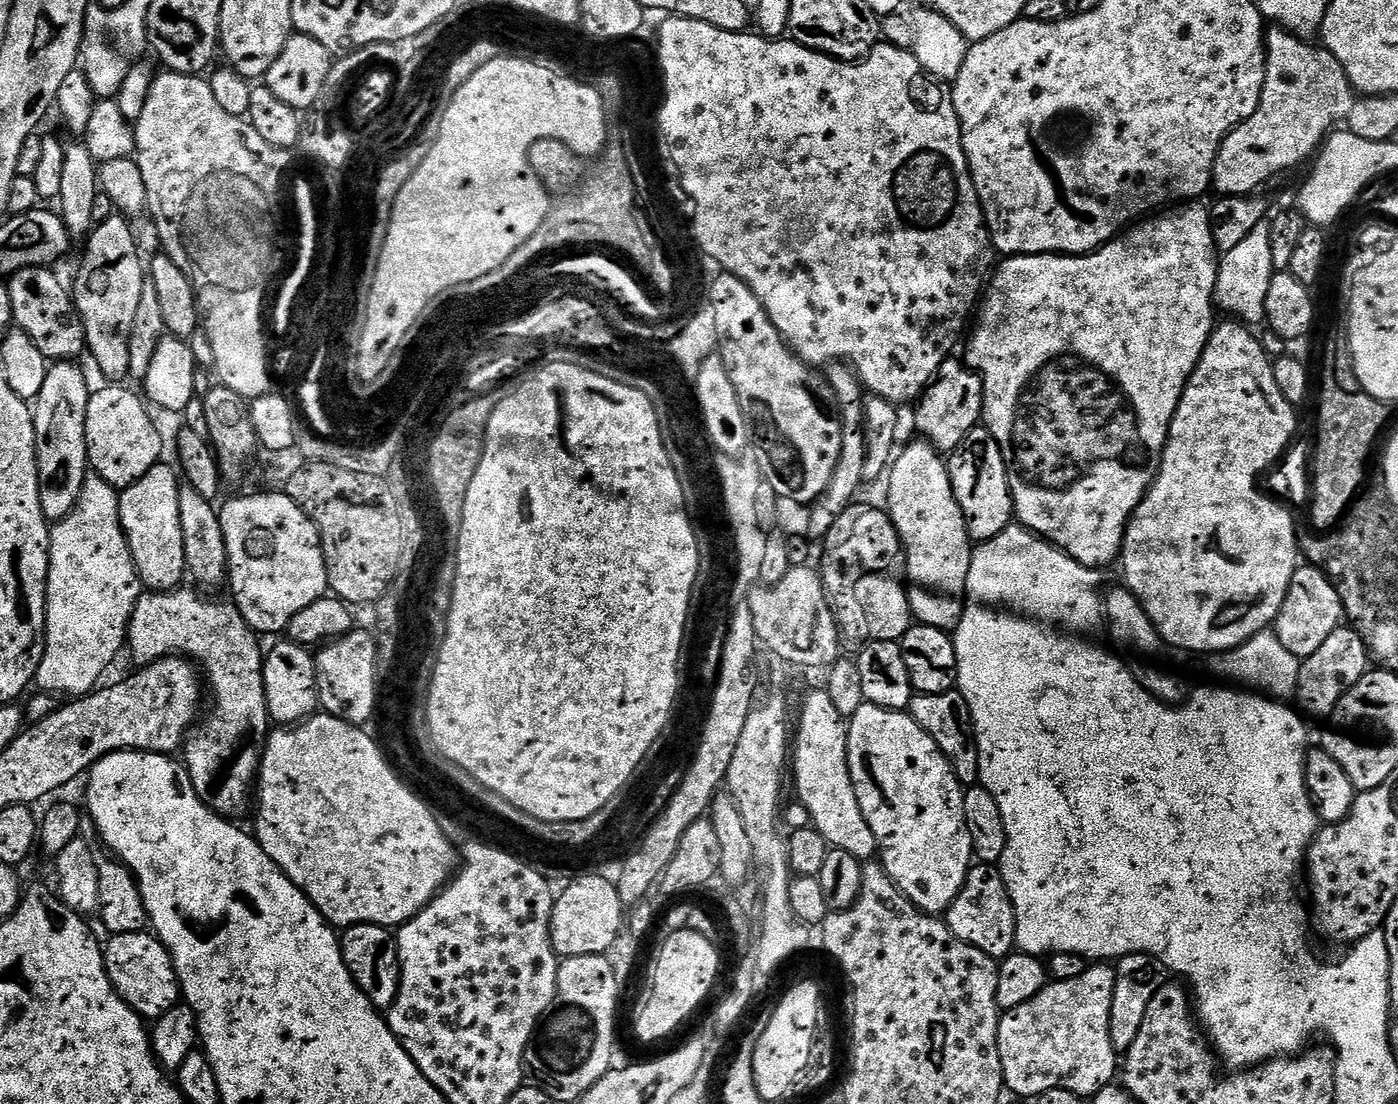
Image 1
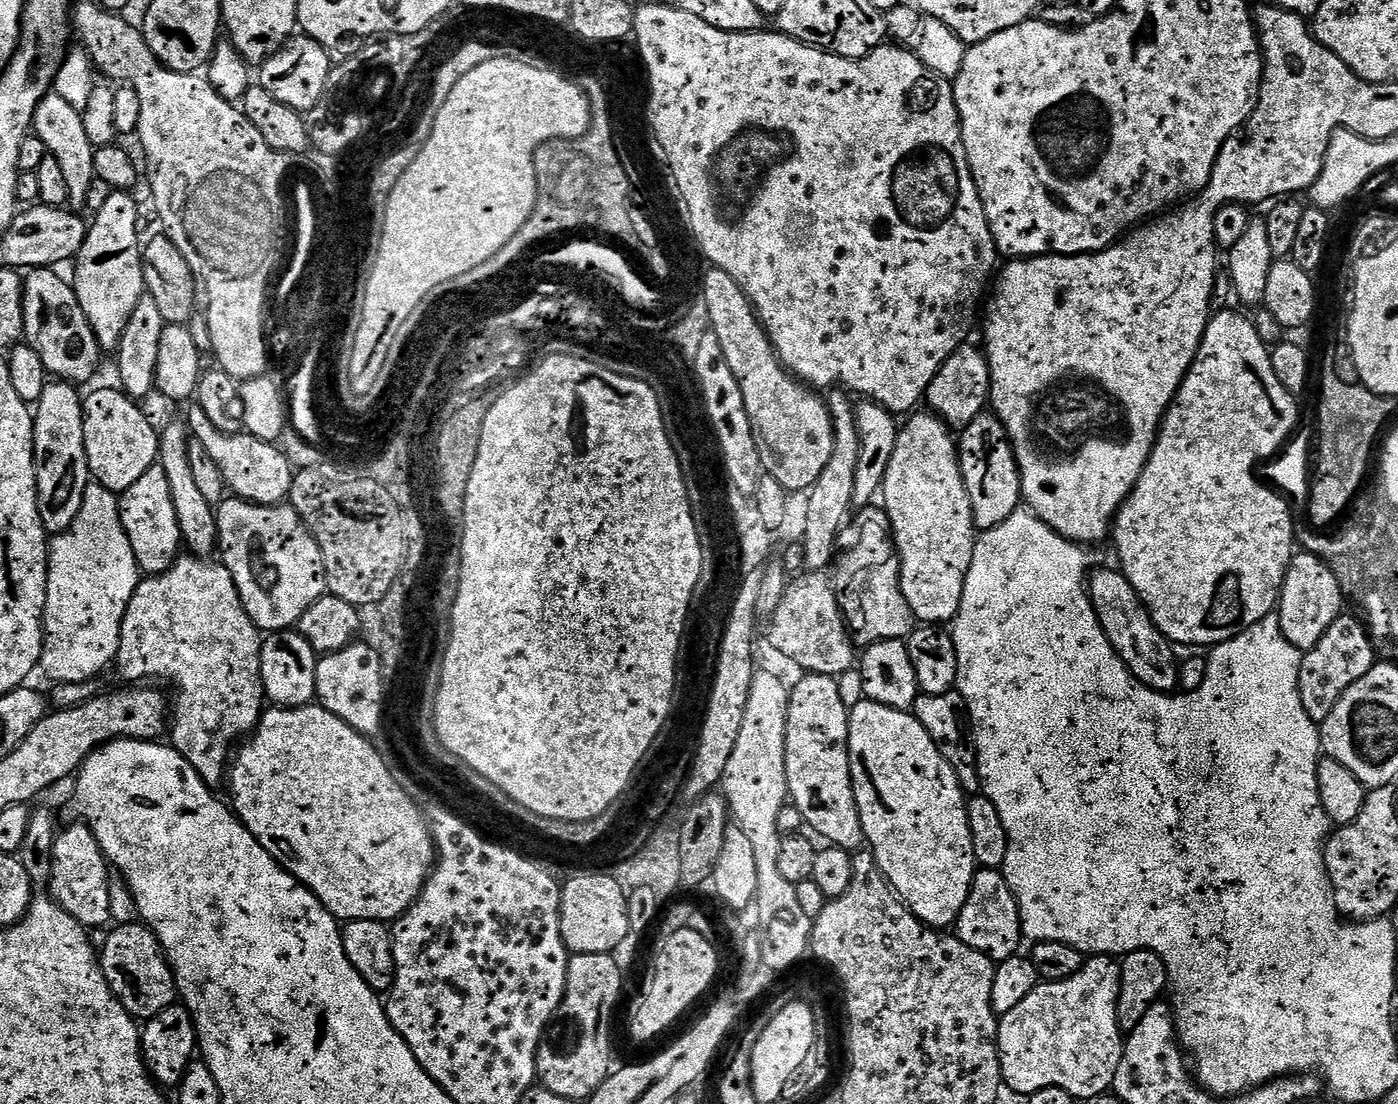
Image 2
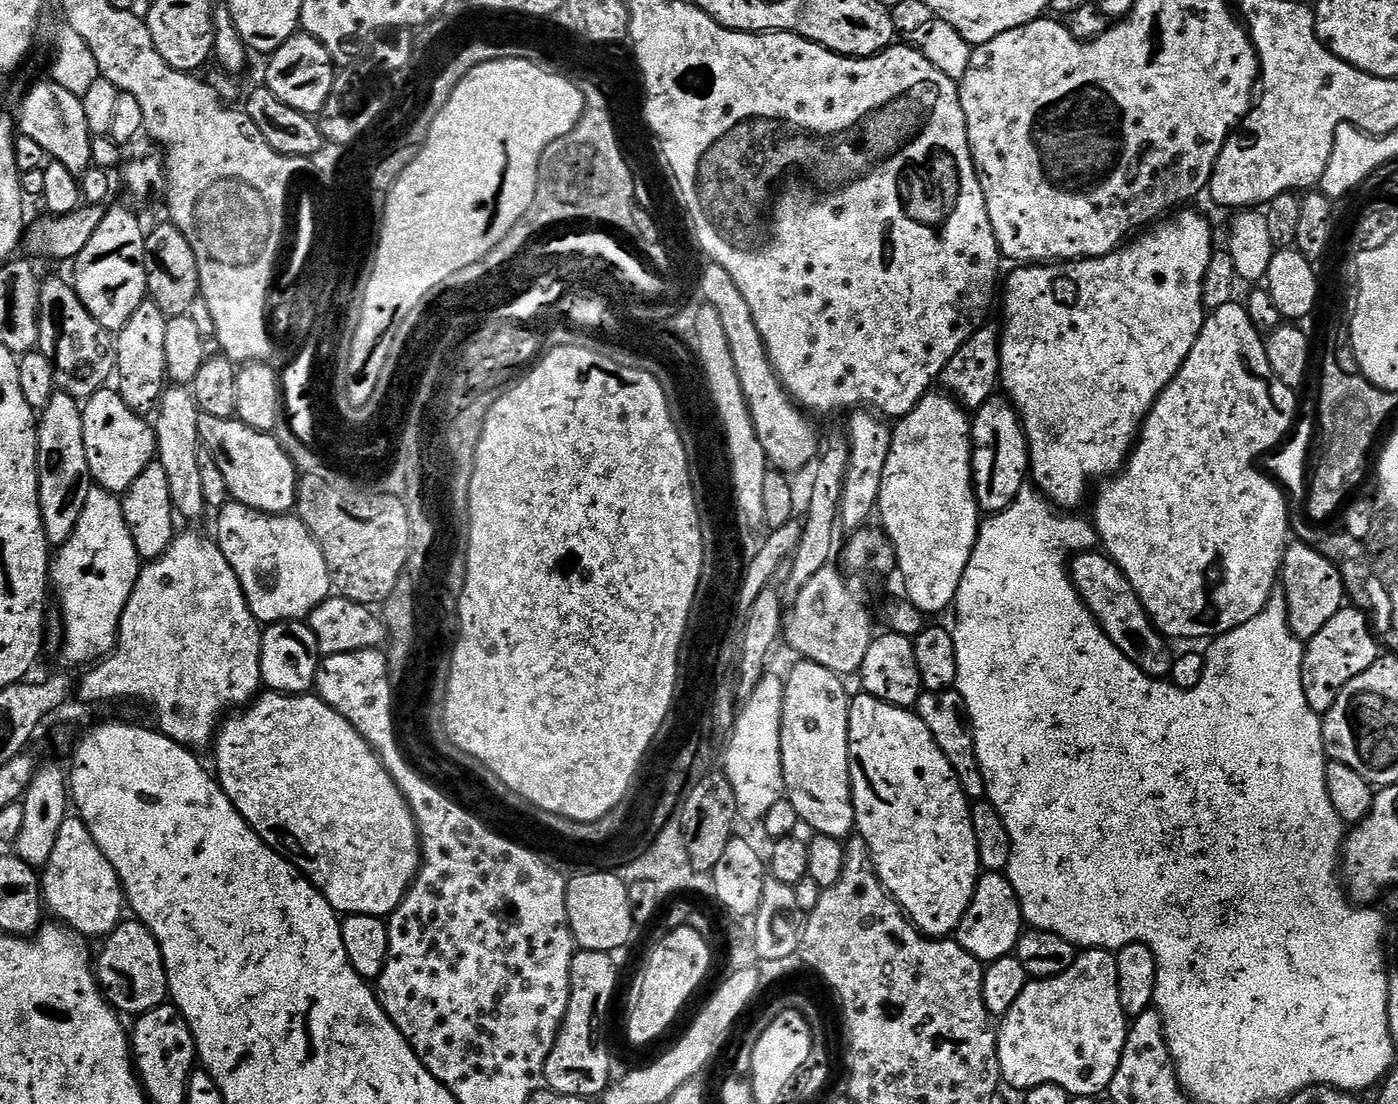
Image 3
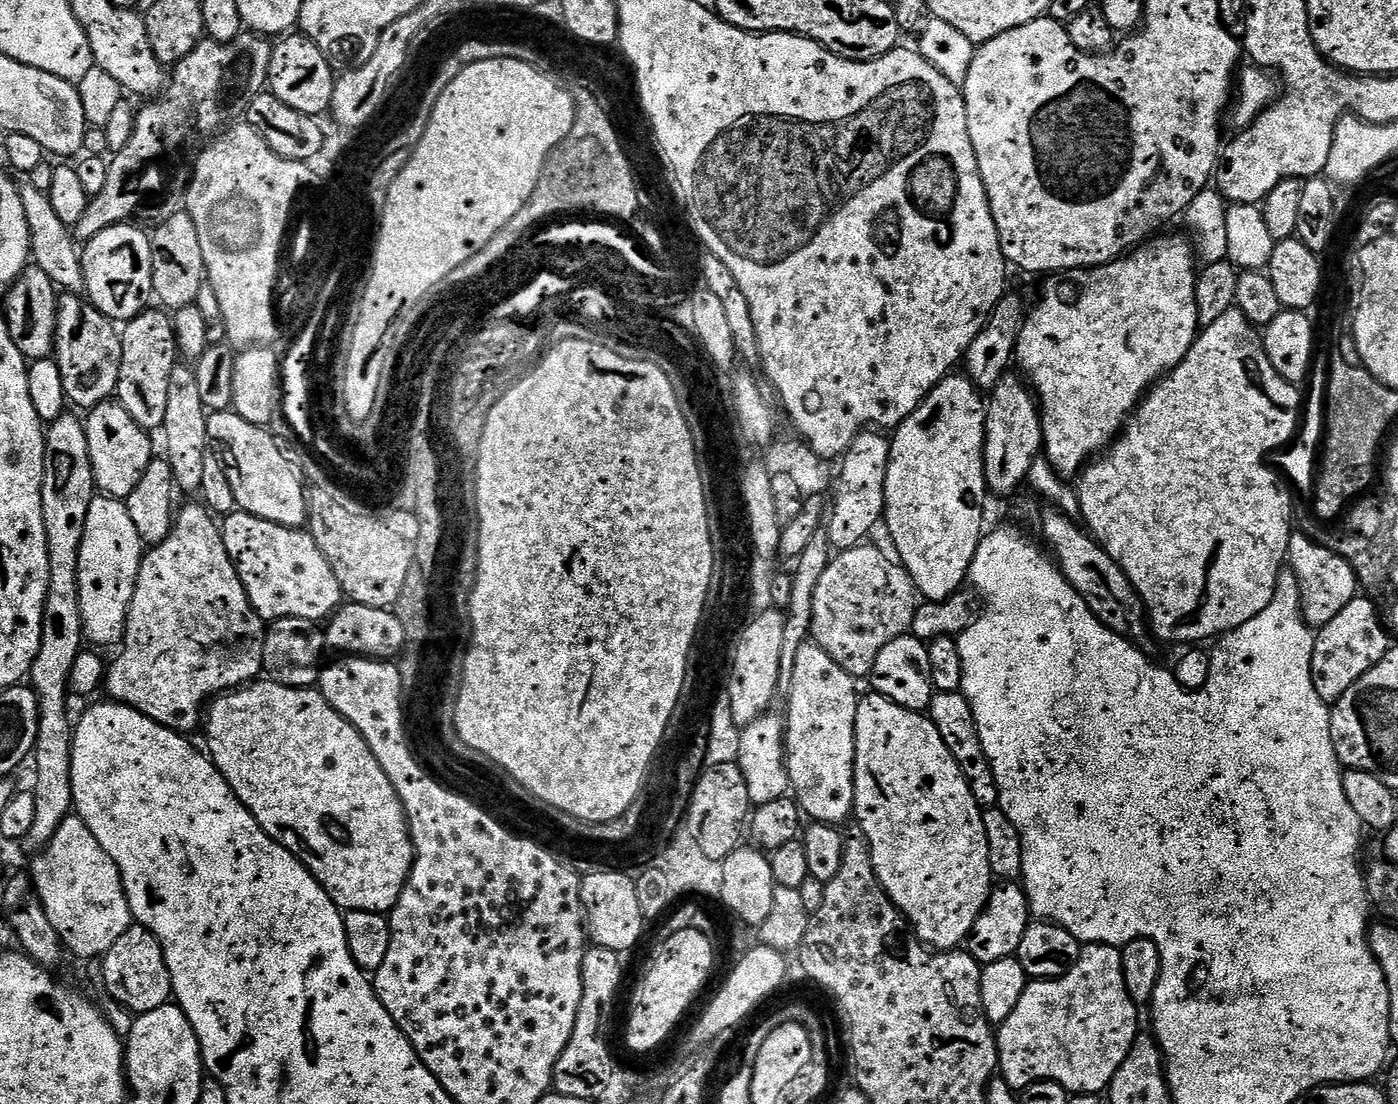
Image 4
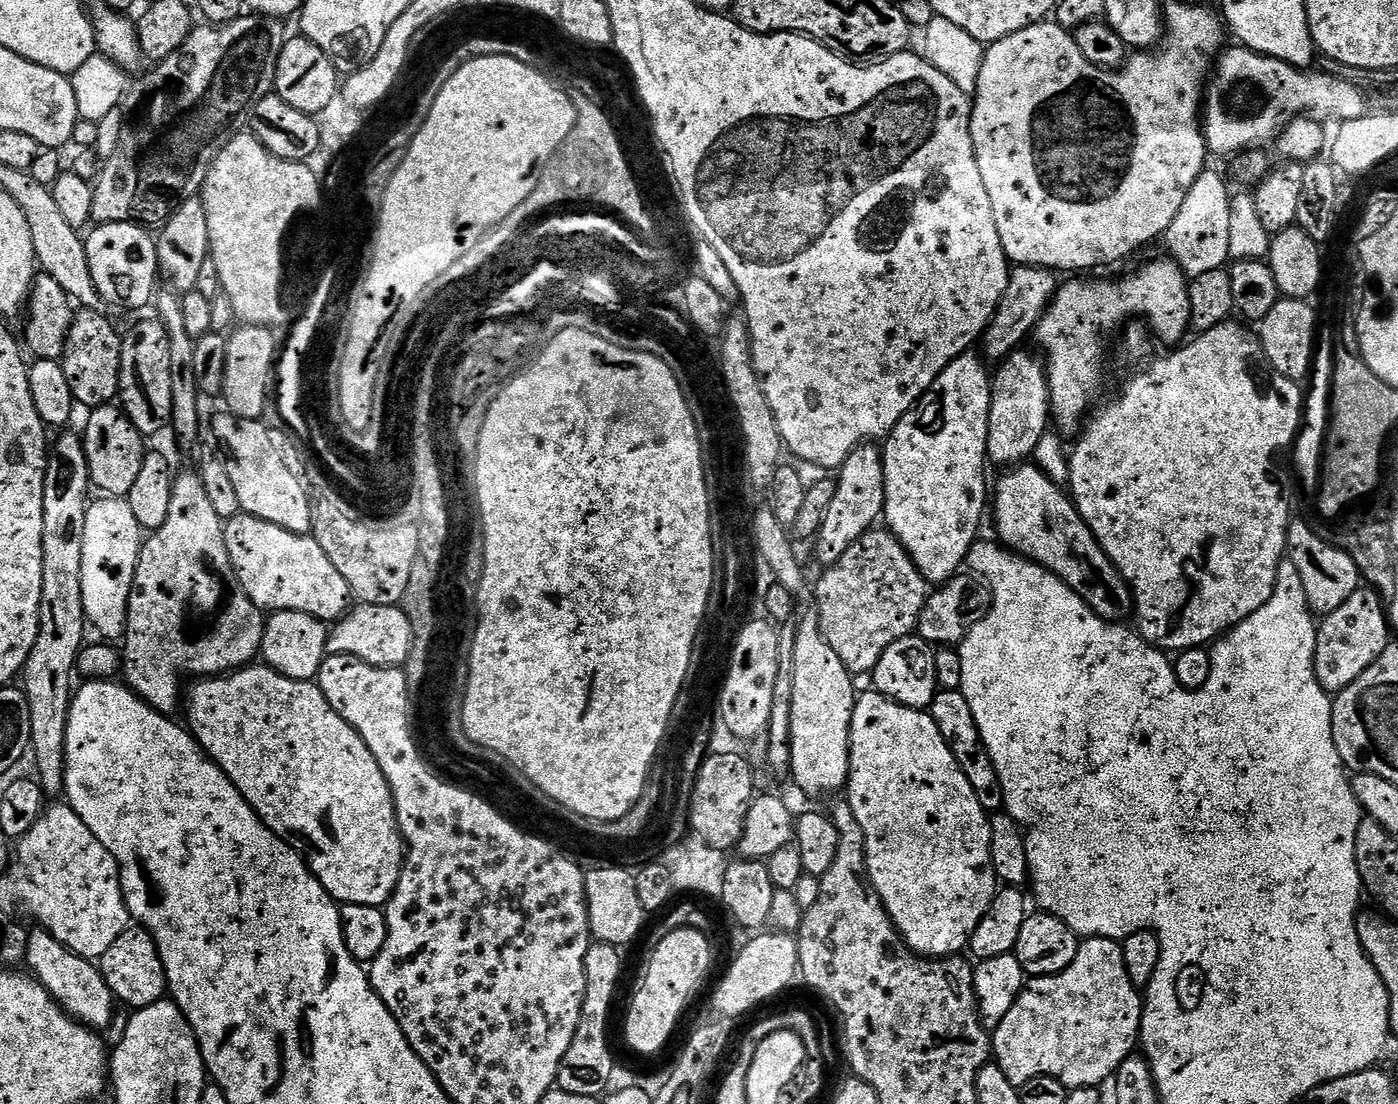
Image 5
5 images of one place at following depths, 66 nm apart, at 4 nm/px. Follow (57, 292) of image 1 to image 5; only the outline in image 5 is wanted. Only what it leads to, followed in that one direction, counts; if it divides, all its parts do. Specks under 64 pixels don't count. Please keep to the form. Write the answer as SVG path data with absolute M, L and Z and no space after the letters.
M80 310L75 313L72 332L68 336L68 344L64 348L64 373L66 382L70 382L73 401L80 404L84 410L101 408L103 404L113 403L120 394L120 363L122 350L120 349L121 333L103 316L100 310Z

